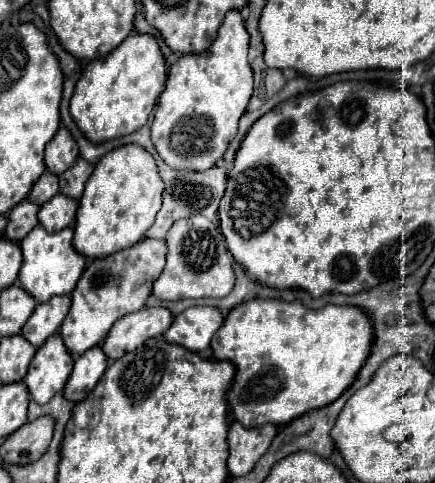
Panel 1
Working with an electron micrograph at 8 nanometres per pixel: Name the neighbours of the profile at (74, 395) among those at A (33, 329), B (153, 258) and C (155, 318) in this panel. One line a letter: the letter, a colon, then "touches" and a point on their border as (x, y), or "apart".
A: apart
B: touches (86, 350)
C: touches (104, 354)

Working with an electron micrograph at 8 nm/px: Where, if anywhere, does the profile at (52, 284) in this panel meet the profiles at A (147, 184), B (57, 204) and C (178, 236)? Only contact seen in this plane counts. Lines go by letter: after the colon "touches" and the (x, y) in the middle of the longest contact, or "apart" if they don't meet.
A: touches (74, 246)
B: touches (55, 231)
C: apart

